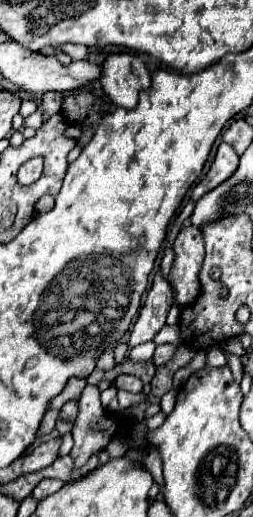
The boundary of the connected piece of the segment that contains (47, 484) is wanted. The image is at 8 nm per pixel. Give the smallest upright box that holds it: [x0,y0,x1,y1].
[33,478,63,500]

